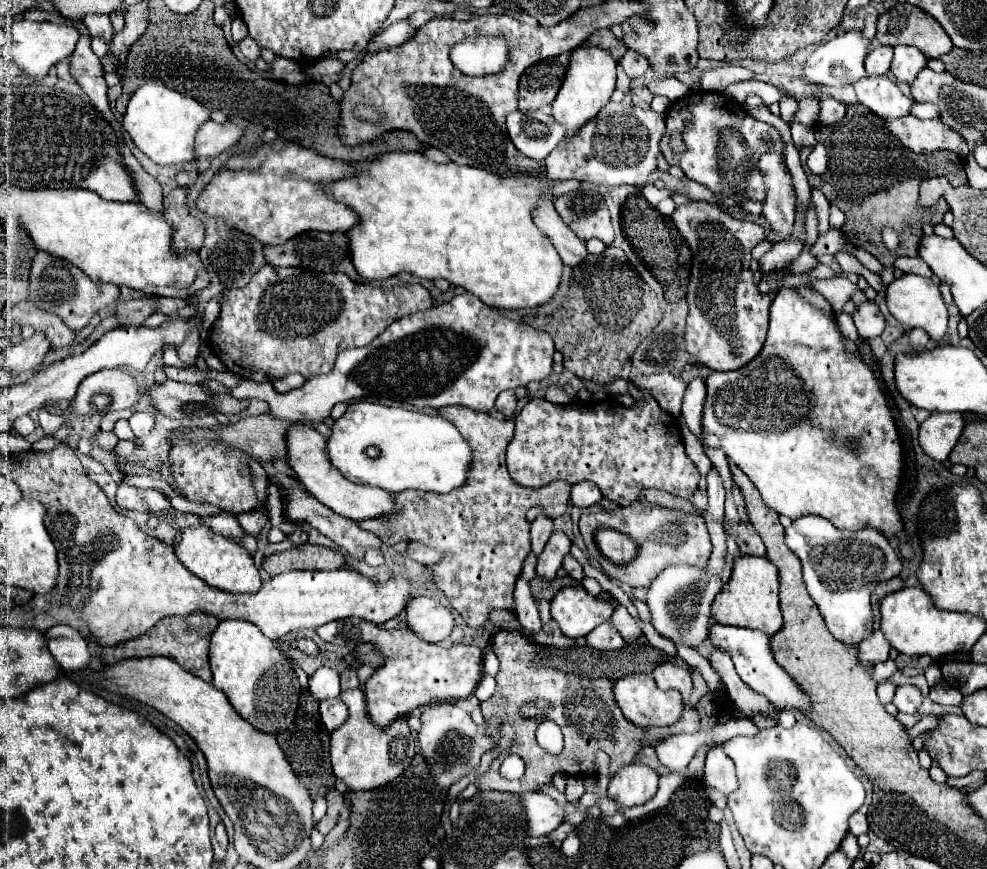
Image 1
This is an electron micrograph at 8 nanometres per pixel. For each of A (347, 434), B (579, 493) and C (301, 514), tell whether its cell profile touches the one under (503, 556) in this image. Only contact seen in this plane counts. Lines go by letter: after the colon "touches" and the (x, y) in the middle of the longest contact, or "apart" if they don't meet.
A: touches (467, 468)
B: touches (570, 492)
C: touches (369, 531)

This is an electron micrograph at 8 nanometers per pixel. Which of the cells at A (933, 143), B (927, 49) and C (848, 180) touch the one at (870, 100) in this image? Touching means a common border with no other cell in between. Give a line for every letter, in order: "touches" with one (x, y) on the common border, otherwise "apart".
A: touches (896, 117)
B: apart
C: touches (871, 110)

